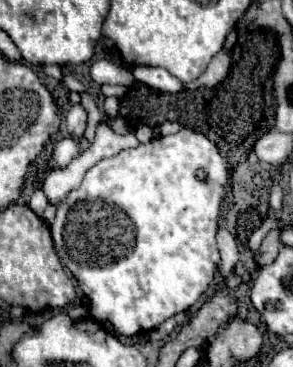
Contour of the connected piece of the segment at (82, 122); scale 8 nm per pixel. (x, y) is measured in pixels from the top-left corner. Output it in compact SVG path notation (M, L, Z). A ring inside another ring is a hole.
M72 104L70 110L66 112L66 126L68 126L68 132L76 138L80 138L86 130L86 110L80 106L80 104Z

